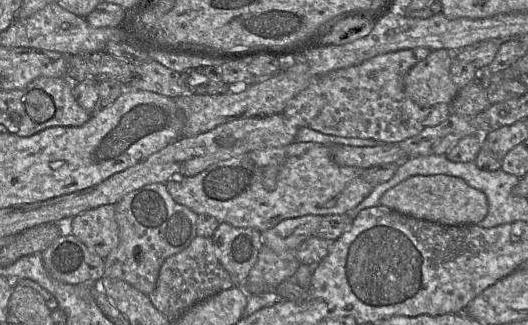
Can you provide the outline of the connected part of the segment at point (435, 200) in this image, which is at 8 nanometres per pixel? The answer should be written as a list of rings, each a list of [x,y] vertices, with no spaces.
[[[449,175],[412,176],[386,191],[379,204],[403,215],[442,225],[474,225],[488,213],[486,195],[463,179]]]

